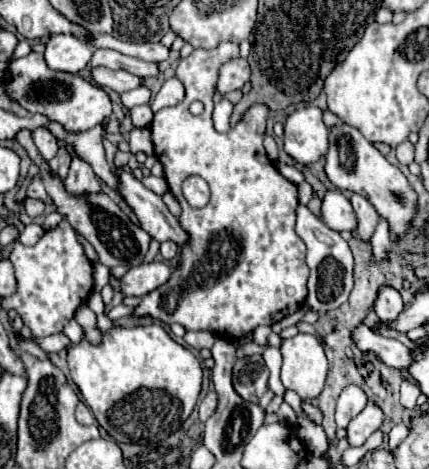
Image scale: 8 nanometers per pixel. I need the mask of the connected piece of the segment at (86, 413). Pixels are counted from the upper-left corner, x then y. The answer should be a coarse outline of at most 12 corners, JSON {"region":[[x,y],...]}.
{"region":[[83,402],[77,406],[79,424],[95,424],[91,408]]}

